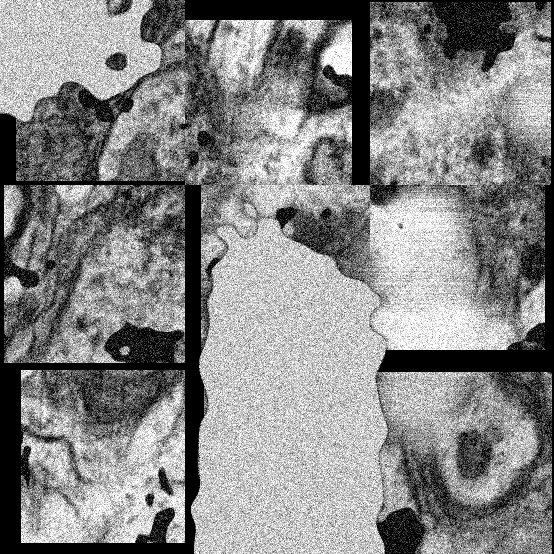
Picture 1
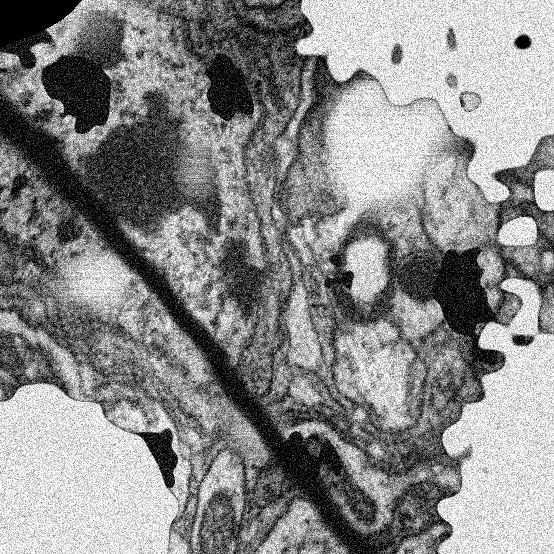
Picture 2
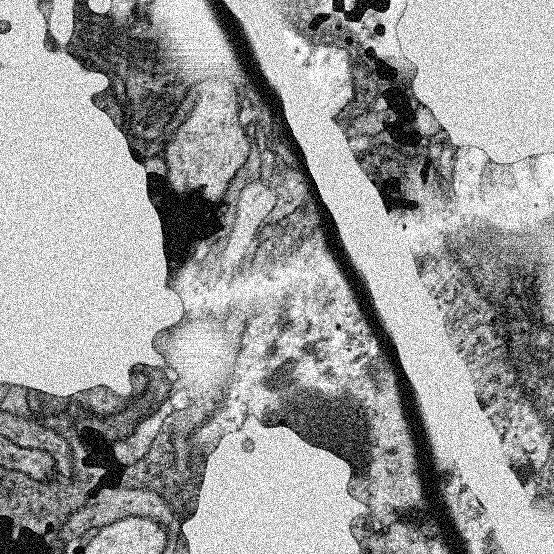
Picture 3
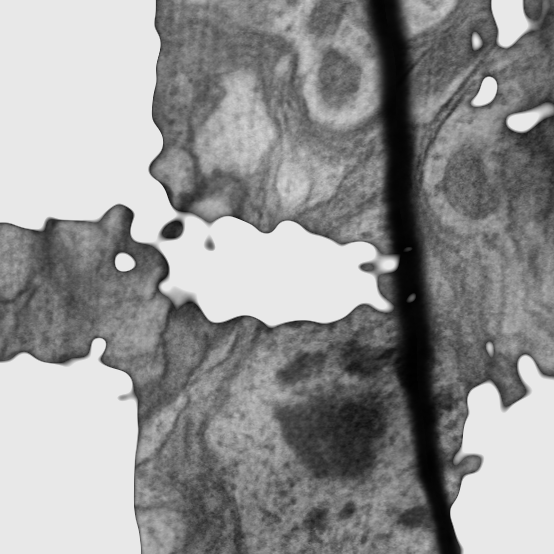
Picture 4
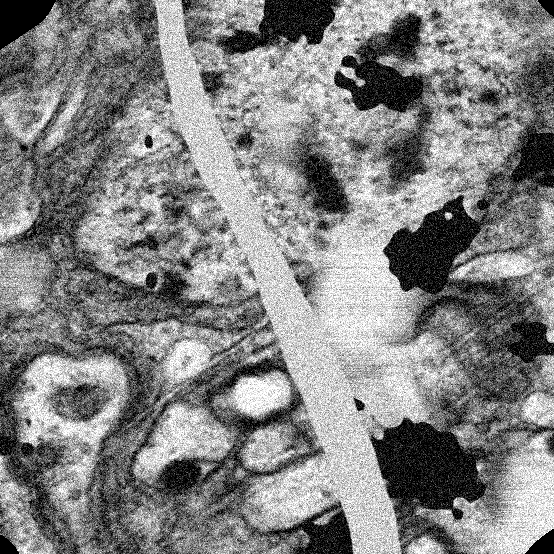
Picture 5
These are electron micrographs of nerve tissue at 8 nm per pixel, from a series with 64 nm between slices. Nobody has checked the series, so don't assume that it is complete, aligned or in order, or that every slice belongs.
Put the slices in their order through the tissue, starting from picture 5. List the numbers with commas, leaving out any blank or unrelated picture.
5, 1, 4, 3, 2

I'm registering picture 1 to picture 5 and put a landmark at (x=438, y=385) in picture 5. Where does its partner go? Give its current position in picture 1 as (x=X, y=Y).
(x=252, y=147)

